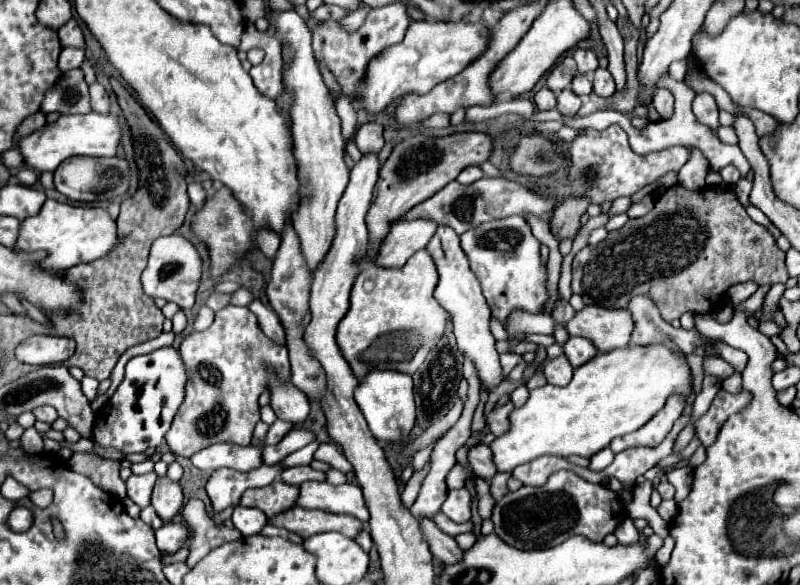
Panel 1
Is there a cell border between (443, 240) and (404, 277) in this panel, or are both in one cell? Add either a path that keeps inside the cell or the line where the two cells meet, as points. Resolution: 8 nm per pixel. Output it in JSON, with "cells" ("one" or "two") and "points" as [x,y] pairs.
{"cells":"two","points":[[426,249],[431,258],[433,258],[438,272],[438,284],[434,291],[434,297],[450,315],[449,322]]}

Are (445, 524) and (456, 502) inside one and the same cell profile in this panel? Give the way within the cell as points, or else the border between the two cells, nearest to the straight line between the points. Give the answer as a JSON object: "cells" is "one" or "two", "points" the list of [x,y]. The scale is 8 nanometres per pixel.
{"cells":"two","points":[[441,511],[443,512],[443,514],[445,514],[445,516],[447,516],[447,518],[450,518],[453,522],[457,524],[468,522],[471,519]]}

